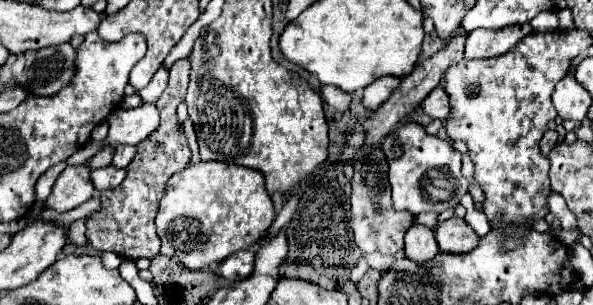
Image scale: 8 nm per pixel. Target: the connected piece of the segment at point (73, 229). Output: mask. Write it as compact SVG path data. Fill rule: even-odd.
M78 220L78 222L74 222L70 228L68 228L68 242L70 244L74 244L74 246L84 246L88 240L86 240L86 236L84 236L84 230L86 230L86 226L84 226L84 220Z

